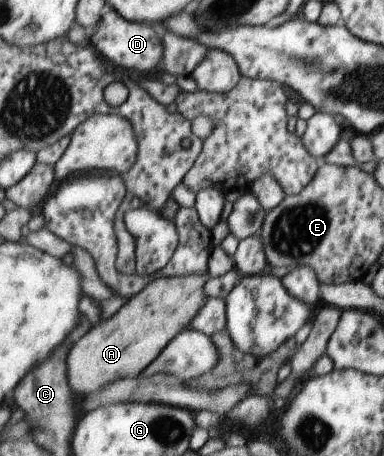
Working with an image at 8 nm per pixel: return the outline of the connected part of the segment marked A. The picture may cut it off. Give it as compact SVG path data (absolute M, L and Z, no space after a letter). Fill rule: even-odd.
M207 274L201 276L176 276L173 278L161 278L151 283L141 295L135 295L121 311L117 311L111 319L99 323L93 327L69 353L67 365L69 365L69 377L73 379L73 389L77 393L89 395L99 391L101 387L107 387L109 383L115 383L125 377L139 377L146 371L160 356L164 350L173 342L177 335L186 330L188 323L197 314L203 301L203 283L208 280Z

